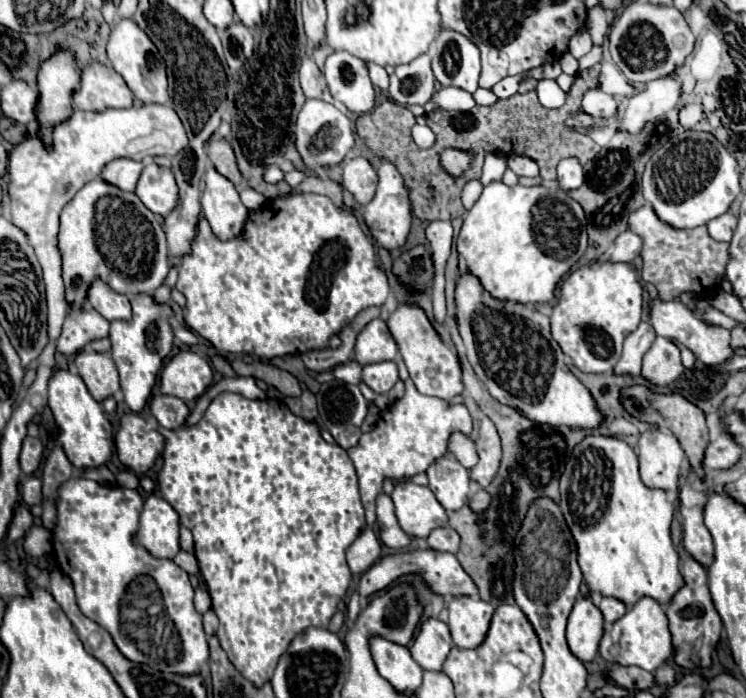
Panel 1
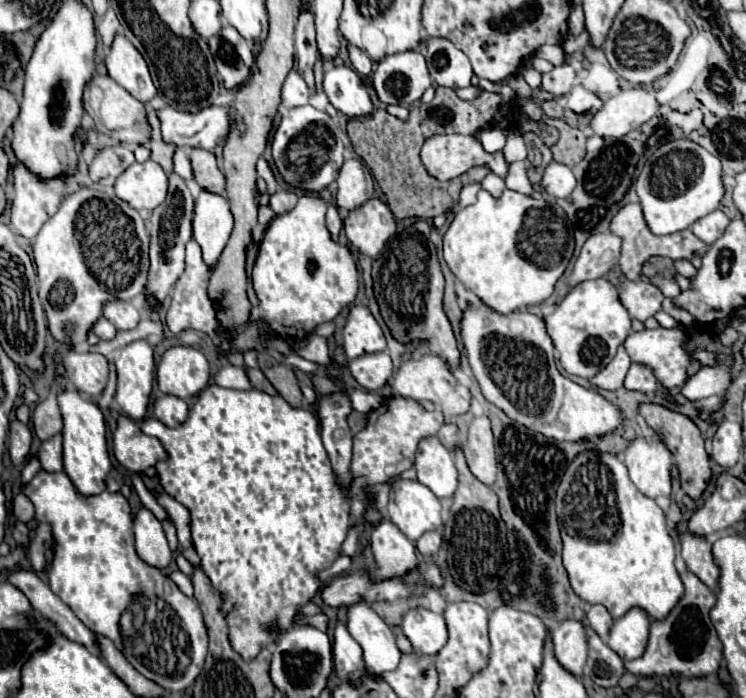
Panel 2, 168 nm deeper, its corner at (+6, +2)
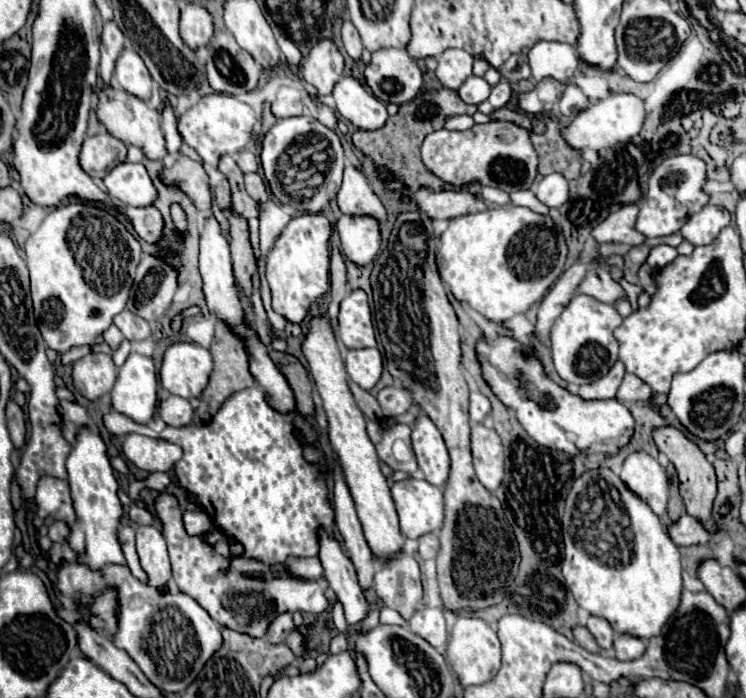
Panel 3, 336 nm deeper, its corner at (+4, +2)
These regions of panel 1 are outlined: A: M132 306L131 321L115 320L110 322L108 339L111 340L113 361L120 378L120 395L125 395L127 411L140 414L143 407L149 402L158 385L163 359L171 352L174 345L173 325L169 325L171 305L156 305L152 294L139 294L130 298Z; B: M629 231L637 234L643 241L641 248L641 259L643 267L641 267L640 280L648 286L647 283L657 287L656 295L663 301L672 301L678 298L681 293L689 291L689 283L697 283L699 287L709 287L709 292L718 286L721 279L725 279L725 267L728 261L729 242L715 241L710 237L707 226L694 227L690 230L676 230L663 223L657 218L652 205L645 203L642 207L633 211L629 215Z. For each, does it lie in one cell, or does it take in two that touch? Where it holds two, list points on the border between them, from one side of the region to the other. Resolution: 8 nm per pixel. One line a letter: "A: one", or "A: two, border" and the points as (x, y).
A: one
B: one

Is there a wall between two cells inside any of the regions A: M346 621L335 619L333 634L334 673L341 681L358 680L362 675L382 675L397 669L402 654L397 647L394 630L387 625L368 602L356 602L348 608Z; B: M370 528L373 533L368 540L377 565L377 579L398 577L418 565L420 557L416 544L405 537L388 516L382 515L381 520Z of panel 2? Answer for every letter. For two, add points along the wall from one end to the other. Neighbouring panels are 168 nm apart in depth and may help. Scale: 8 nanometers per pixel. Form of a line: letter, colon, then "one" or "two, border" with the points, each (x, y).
A: two, border (346, 621), (345, 624), (350, 636), (360, 646), (364, 669), (367, 673)
B: one

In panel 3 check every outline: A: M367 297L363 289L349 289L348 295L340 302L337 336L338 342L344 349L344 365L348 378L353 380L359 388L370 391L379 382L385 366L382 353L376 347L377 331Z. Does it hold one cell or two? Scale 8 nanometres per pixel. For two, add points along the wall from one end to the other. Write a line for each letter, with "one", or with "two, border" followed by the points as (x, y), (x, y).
A: two, border (375, 346), (363, 348), (346, 347), (344, 349)

